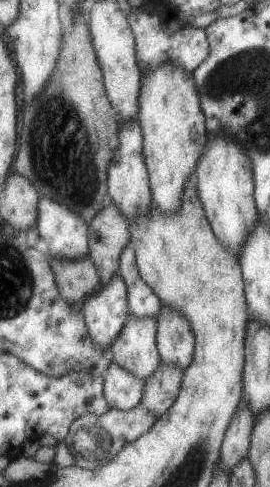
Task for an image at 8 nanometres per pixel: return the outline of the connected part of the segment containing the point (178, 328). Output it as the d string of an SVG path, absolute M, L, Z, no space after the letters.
M160 305L156 323L155 343L160 361L183 371L192 359L195 342L188 321L172 307Z

